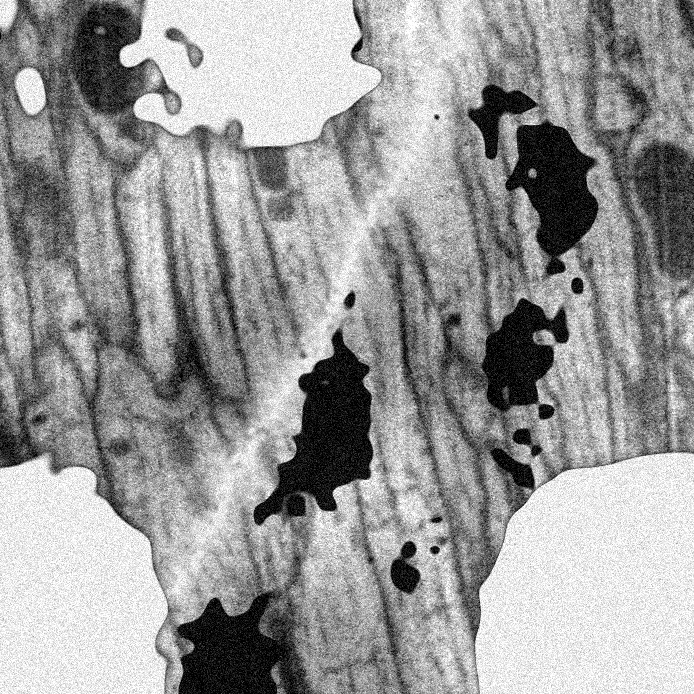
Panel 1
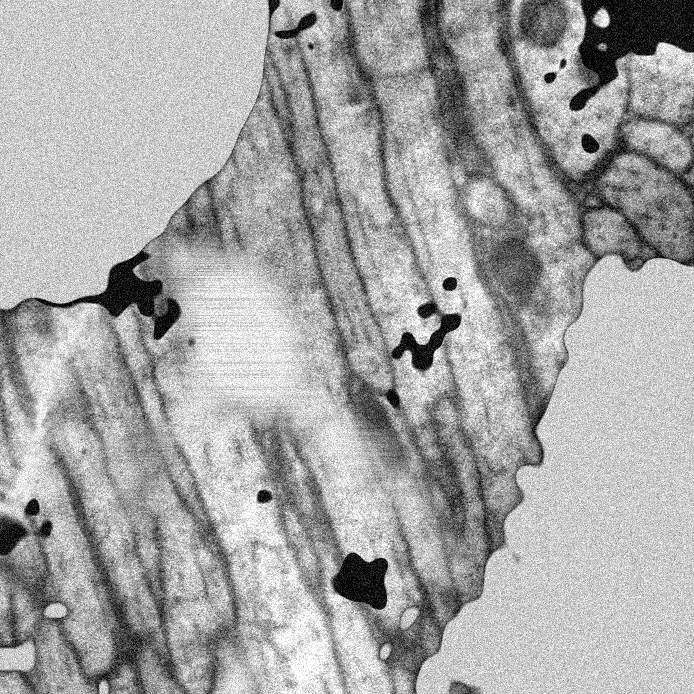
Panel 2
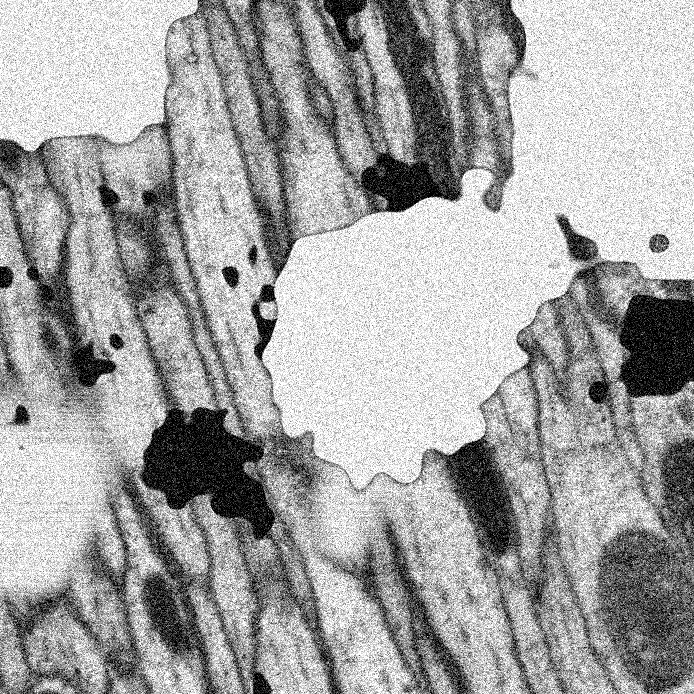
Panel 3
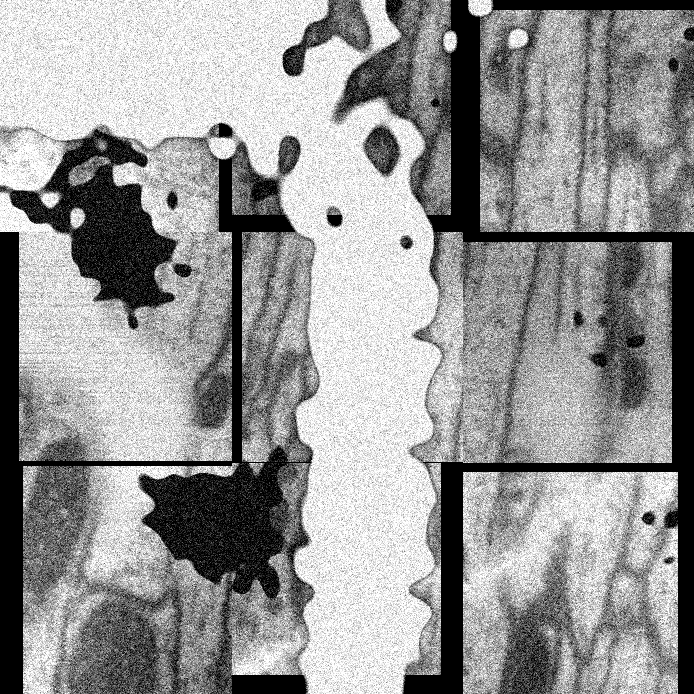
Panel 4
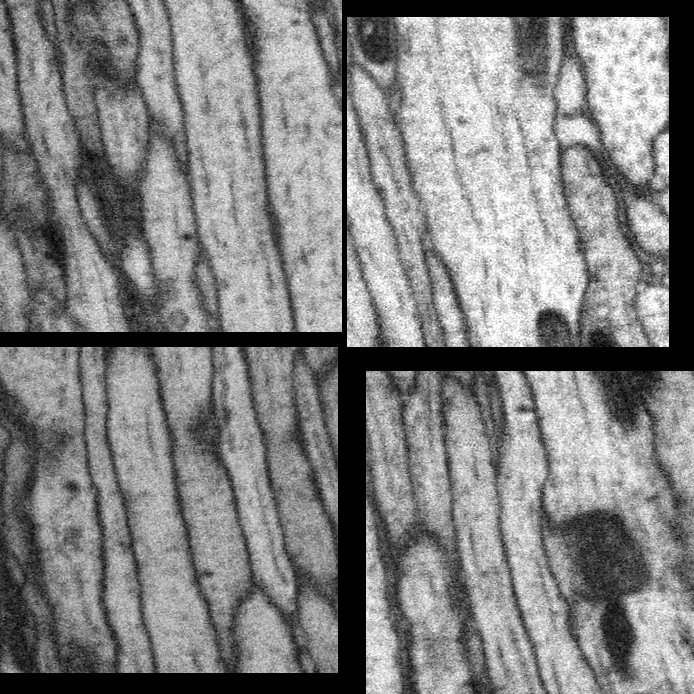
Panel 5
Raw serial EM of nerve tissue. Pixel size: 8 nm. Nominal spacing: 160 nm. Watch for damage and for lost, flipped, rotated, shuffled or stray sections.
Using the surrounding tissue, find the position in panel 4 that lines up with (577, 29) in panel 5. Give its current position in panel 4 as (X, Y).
(55, 152)

